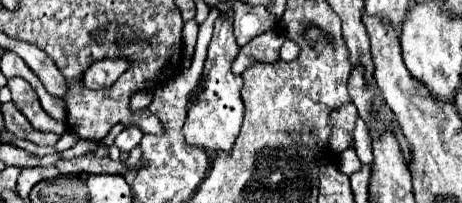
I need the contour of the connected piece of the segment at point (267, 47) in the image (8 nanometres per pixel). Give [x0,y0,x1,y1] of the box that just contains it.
[231,30,285,76]

